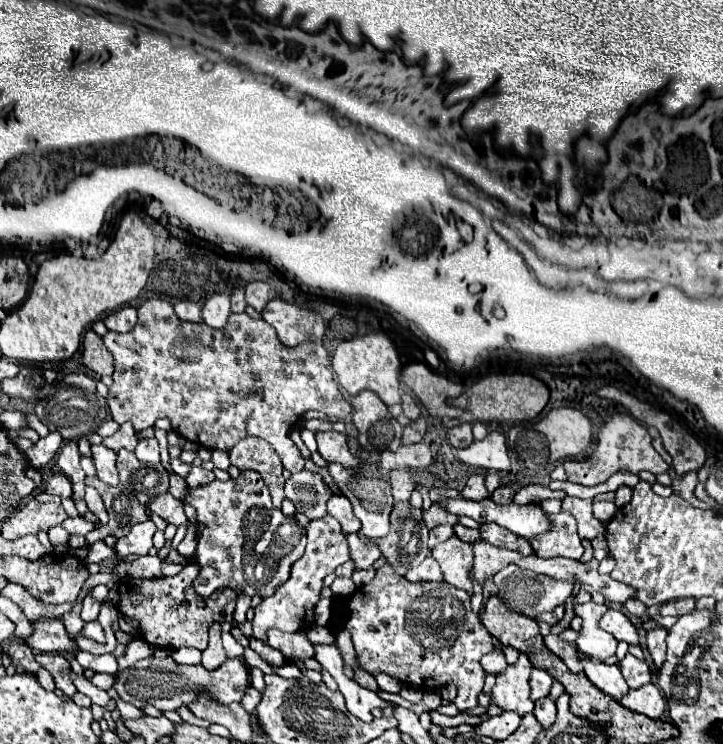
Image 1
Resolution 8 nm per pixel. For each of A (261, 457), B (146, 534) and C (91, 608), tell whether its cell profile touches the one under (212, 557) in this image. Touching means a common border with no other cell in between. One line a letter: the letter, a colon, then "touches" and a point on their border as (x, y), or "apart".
A: touches (265, 484)
B: apart
C: apart

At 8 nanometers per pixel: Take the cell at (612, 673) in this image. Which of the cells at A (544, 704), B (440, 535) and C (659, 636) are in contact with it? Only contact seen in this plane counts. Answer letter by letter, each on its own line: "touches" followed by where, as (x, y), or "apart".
A: apart
B: apart
C: apart

